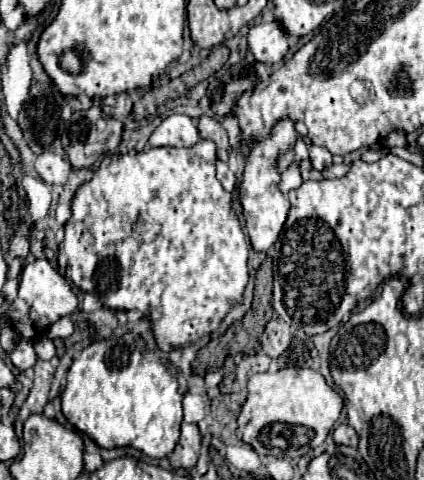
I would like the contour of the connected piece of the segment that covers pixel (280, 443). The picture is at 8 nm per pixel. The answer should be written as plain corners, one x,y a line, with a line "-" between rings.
286,367
276,373
258,373
248,381
248,399
238,415
238,431
258,455
302,457
324,443
342,407
342,395
326,383
320,371

